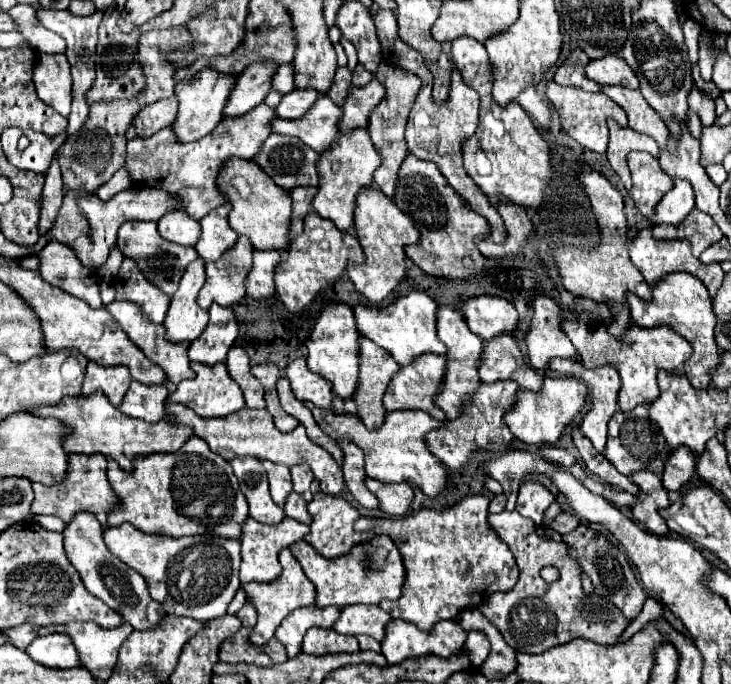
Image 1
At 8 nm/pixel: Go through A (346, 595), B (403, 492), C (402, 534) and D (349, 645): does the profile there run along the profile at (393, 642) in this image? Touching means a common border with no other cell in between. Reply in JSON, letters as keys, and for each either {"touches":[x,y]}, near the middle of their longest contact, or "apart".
{"A":"apart","B":"apart","C":{"touches":[420,627]},"D":"apart"}

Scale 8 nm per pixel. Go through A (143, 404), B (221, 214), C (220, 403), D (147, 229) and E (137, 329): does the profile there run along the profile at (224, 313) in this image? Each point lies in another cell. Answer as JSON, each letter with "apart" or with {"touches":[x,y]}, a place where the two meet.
{"A":"apart","B":"apart","C":{"touches":[207,363]},"D":"apart","E":{"touches":[187,352]}}

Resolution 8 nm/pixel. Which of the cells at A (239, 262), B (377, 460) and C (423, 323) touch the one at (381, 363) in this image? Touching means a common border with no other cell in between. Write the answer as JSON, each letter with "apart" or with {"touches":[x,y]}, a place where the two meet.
{"A":"apart","B":{"touches":[366,427]},"C":{"touches":[381,347]}}

